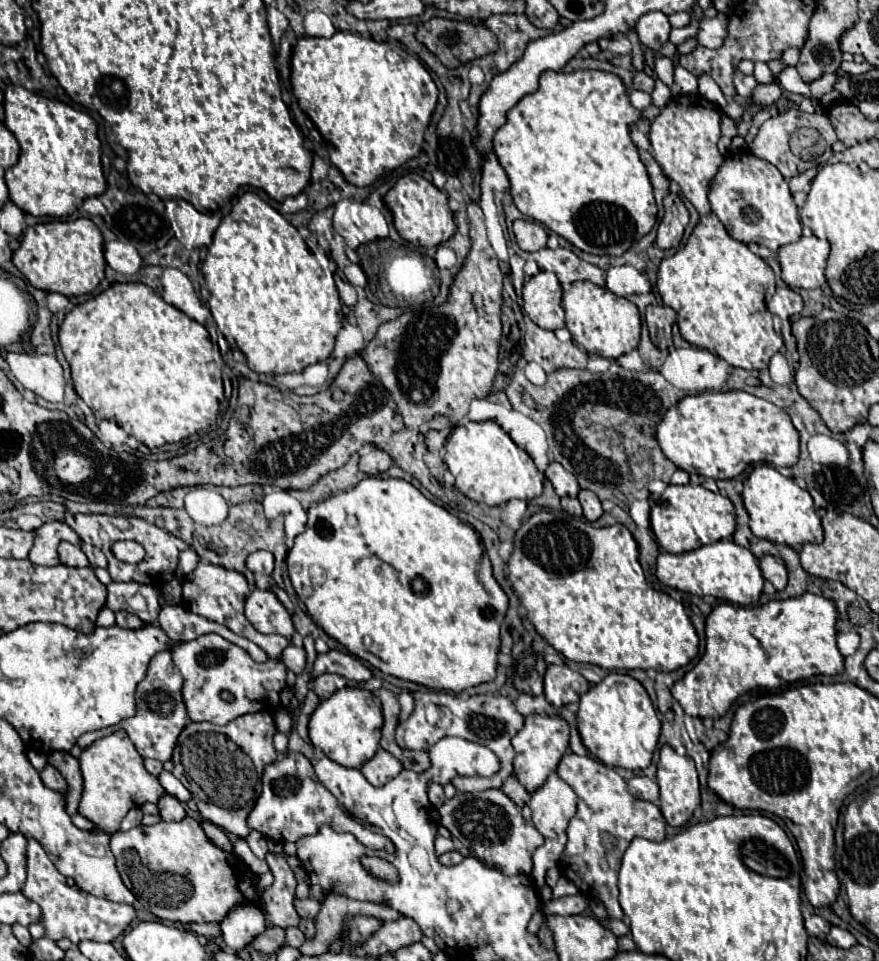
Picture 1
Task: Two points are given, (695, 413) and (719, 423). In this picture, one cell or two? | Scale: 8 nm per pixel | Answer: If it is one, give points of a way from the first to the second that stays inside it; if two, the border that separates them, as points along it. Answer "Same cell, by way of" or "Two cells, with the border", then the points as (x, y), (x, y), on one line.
Same cell, by way of (708, 419)

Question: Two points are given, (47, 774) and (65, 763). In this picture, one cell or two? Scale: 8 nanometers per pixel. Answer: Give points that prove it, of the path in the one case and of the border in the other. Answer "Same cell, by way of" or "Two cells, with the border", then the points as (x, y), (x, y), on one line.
Two cells, with the border (48, 765), (54, 766), (54, 769), (59, 770), (59, 772), (61, 772), (61, 774), (65, 777), (65, 780), (69, 783), (69, 793), (65, 795)

